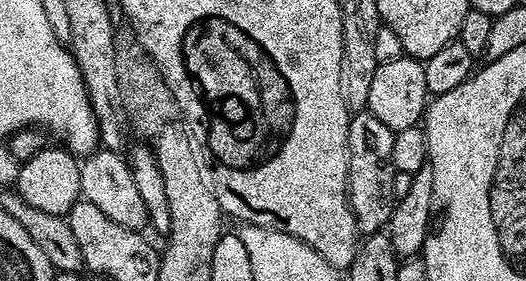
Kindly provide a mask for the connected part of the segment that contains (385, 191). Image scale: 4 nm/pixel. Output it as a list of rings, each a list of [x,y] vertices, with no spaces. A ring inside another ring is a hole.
[[[369,109],[351,114],[350,131],[346,135],[348,145],[348,189],[350,207],[358,219],[358,229],[363,236],[373,235],[389,224],[394,212],[395,197],[392,189],[394,166],[392,165],[392,141],[395,132],[373,115]]]

